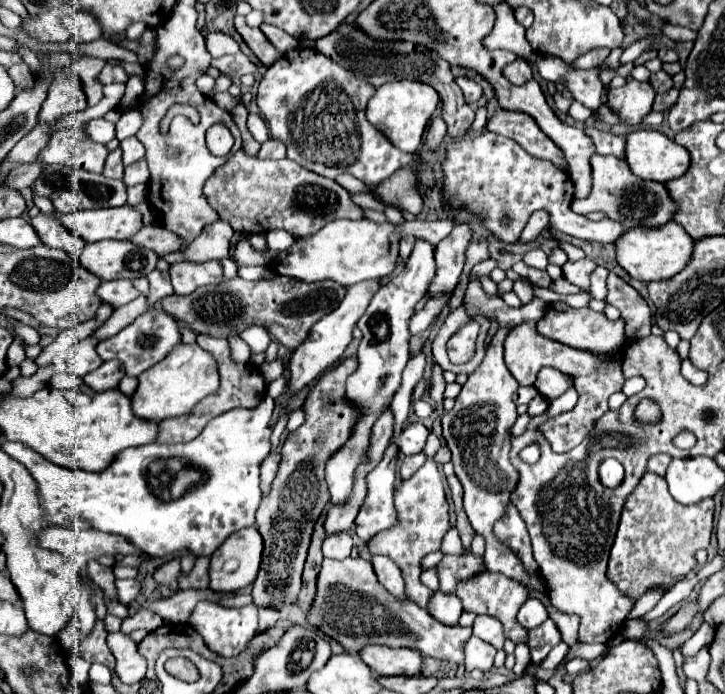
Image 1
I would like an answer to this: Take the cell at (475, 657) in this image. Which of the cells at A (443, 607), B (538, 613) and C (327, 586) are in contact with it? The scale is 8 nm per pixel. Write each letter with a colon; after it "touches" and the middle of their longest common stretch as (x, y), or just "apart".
A: apart
B: apart
C: touches (464, 649)

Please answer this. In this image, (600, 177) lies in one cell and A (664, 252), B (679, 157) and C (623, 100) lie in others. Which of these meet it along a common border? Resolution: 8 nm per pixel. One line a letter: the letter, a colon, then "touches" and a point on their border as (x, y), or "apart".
A: touches (649, 227)
B: touches (641, 177)
C: apart

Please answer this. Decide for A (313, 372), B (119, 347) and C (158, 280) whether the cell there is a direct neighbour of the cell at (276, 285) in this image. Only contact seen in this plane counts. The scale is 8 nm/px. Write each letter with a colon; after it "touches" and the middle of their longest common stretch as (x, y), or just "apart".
A: touches (320, 319)
B: touches (169, 314)
C: touches (165, 296)

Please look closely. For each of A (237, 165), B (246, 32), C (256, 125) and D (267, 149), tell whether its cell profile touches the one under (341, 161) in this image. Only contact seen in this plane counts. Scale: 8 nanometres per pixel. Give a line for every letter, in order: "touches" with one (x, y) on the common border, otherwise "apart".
A: touches (309, 169)
B: touches (275, 61)
C: touches (266, 123)
D: touches (283, 141)

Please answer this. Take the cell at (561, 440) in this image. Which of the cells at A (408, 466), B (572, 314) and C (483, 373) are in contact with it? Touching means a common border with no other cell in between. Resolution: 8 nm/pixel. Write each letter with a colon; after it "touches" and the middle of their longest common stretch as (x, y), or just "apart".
A: apart
B: touches (571, 346)
C: touches (504, 359)

